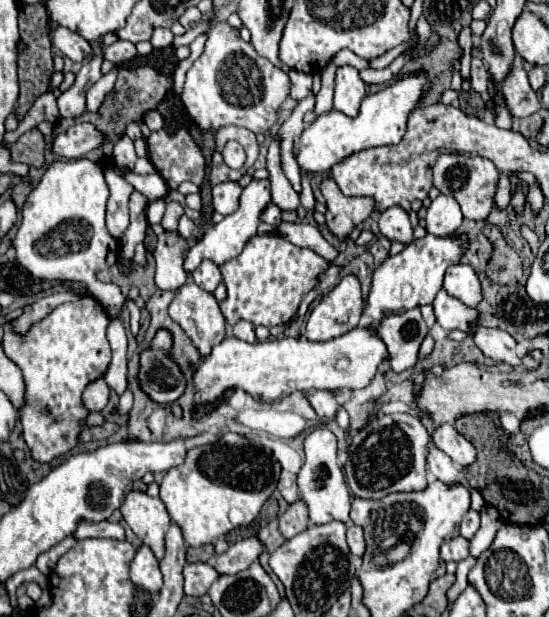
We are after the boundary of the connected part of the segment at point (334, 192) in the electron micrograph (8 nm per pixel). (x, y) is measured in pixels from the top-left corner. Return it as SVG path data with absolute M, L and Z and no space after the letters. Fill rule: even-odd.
M324 179L320 191L326 199L326 227L340 241L348 239L352 229L372 211L374 201L368 197L344 197L334 179Z

